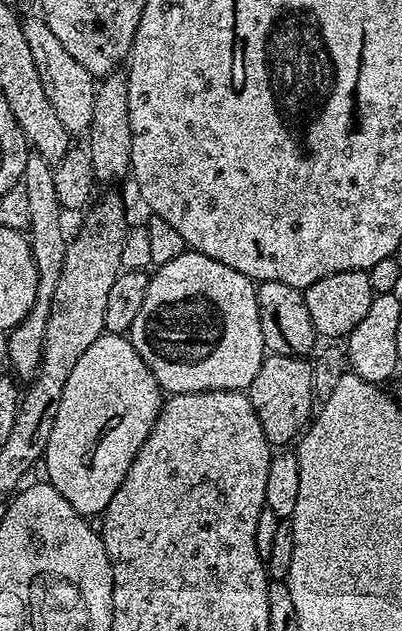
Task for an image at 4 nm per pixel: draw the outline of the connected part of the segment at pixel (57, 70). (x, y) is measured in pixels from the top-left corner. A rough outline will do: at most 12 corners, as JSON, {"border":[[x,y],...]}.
{"border":[[41,17],[22,19],[48,102],[71,136],[94,121],[96,76]]}

